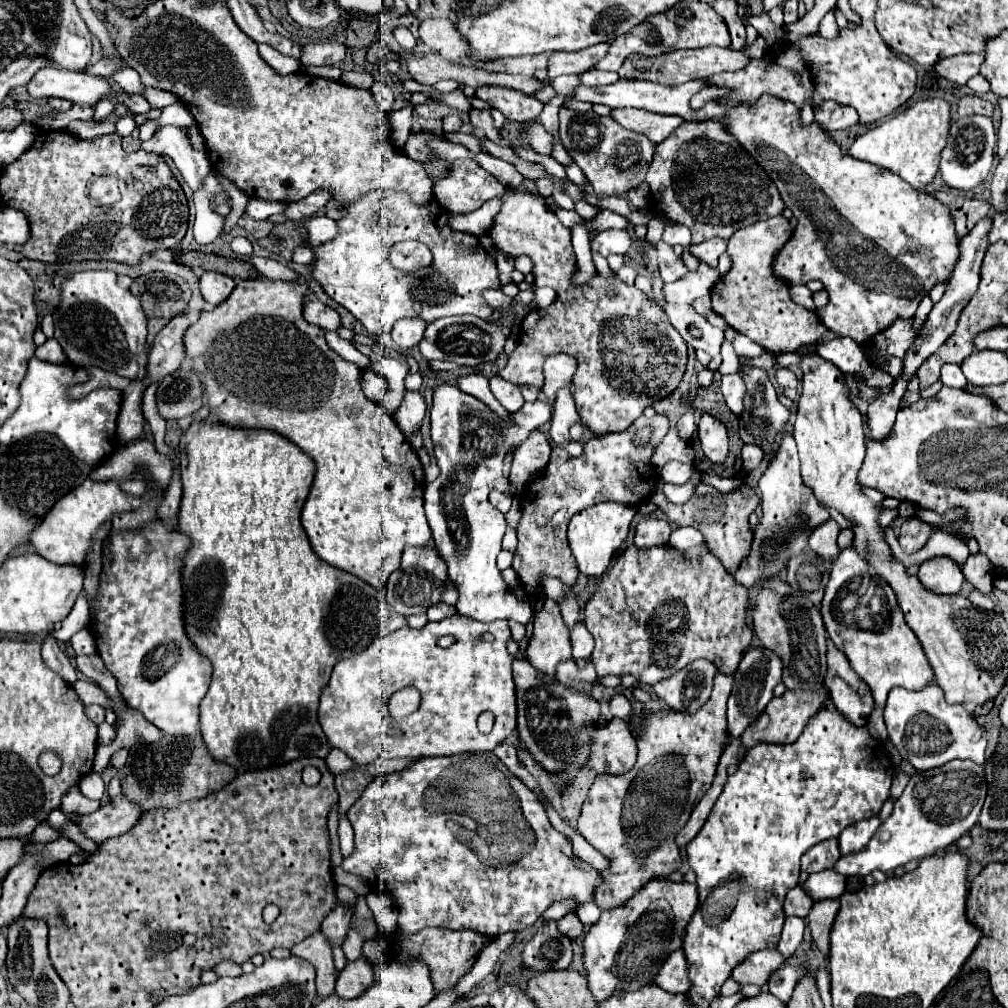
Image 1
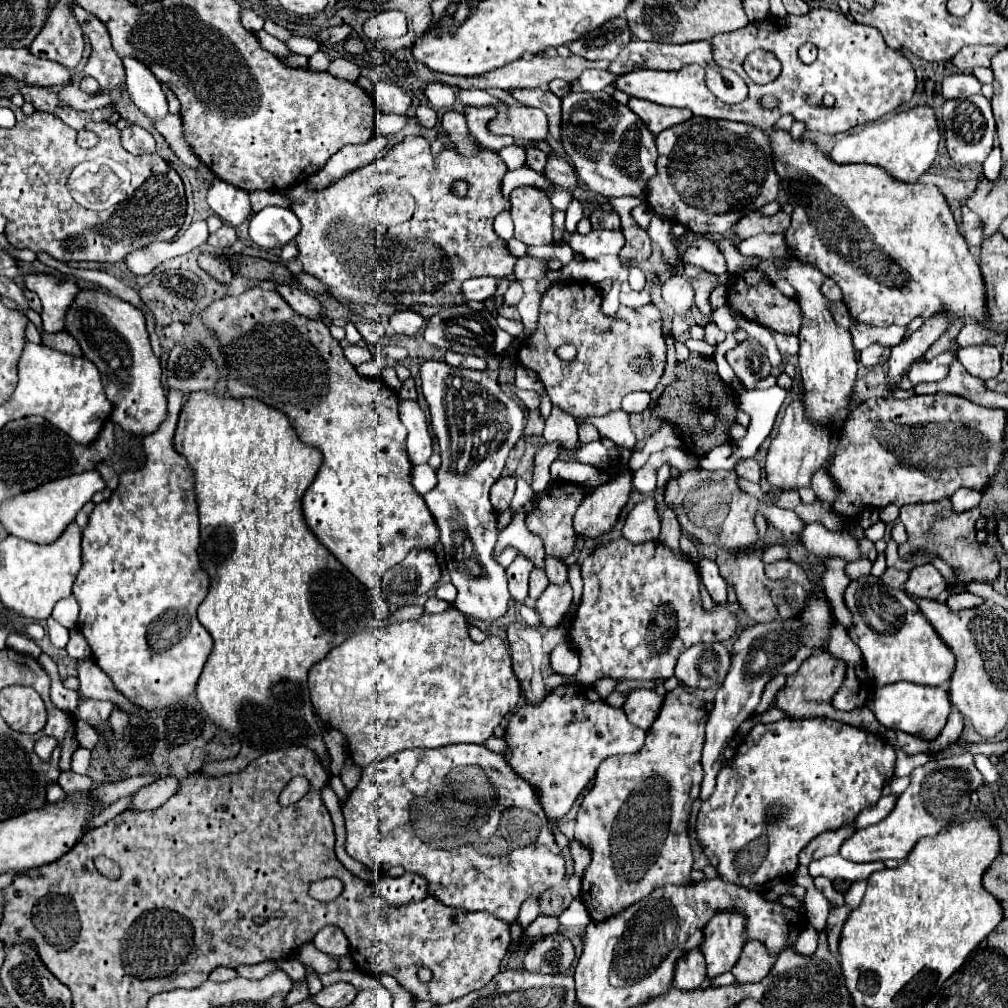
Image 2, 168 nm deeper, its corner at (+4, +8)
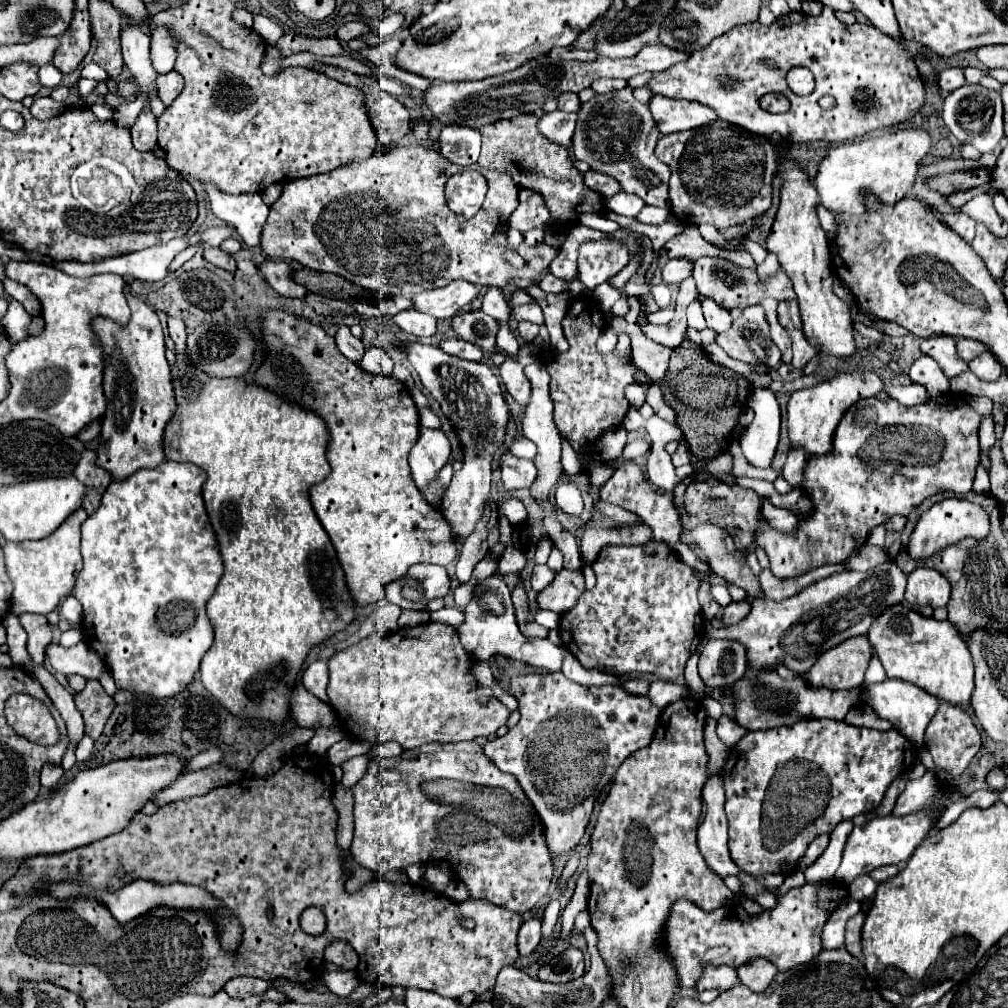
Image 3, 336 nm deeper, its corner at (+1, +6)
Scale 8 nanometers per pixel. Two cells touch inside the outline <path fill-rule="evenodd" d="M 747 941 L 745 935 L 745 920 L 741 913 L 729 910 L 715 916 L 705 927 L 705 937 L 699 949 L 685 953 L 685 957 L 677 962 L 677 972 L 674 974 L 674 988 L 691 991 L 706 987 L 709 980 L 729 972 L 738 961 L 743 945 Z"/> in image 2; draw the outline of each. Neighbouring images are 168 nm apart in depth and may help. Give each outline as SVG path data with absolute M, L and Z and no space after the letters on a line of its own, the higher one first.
M729 910L709 921L699 948L706 960L708 981L732 970L746 941L741 913Z
M699 949L685 953L677 962L674 974L674 988L691 991L706 987L708 983L706 960Z

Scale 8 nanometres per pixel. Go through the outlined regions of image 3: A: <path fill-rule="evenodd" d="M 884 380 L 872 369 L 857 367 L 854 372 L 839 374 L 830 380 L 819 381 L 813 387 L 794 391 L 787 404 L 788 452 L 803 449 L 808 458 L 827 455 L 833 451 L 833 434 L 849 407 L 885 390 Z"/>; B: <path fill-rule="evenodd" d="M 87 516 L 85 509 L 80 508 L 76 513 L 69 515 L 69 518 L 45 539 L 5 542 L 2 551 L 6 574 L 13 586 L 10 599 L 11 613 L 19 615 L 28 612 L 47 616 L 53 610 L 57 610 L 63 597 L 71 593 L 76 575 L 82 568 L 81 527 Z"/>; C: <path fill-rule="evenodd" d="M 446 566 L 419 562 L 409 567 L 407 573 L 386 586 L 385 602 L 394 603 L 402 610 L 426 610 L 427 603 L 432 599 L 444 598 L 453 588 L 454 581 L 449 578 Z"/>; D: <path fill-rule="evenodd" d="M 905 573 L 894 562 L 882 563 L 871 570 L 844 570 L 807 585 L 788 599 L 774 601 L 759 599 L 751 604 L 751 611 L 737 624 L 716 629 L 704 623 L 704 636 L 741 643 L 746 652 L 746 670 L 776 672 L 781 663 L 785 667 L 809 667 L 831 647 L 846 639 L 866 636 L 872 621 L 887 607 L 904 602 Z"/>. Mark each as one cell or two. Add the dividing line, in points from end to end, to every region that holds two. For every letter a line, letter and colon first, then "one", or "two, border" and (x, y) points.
A: one
B: one
C: one
D: one

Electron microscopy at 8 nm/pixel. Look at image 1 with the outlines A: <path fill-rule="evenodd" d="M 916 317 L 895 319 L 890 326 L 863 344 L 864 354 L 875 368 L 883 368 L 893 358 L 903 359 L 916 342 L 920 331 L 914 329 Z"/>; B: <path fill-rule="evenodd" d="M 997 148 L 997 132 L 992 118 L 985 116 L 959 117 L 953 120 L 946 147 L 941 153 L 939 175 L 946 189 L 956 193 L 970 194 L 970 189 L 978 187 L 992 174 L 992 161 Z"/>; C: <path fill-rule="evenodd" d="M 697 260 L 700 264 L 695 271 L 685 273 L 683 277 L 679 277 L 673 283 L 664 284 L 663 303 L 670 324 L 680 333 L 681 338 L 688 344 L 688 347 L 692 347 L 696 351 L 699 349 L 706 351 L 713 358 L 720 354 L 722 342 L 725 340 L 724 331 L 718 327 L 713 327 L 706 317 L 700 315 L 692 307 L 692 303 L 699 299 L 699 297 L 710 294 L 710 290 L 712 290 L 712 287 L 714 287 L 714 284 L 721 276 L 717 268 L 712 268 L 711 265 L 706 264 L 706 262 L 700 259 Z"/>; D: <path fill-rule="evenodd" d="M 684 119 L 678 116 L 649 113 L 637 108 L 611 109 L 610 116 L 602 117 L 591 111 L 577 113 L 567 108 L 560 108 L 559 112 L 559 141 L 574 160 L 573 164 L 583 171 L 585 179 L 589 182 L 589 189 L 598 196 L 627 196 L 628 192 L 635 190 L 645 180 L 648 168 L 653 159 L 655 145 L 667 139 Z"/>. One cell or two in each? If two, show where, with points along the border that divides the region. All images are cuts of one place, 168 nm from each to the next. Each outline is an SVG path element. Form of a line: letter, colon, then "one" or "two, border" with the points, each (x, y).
A: one
B: one
C: one
D: two, border (609, 117), (621, 126), (644, 135), (654, 145)

